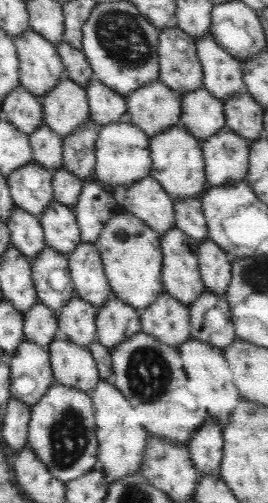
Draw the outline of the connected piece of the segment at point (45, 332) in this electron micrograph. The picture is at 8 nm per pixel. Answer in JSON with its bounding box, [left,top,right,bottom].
[22,300,57,348]

